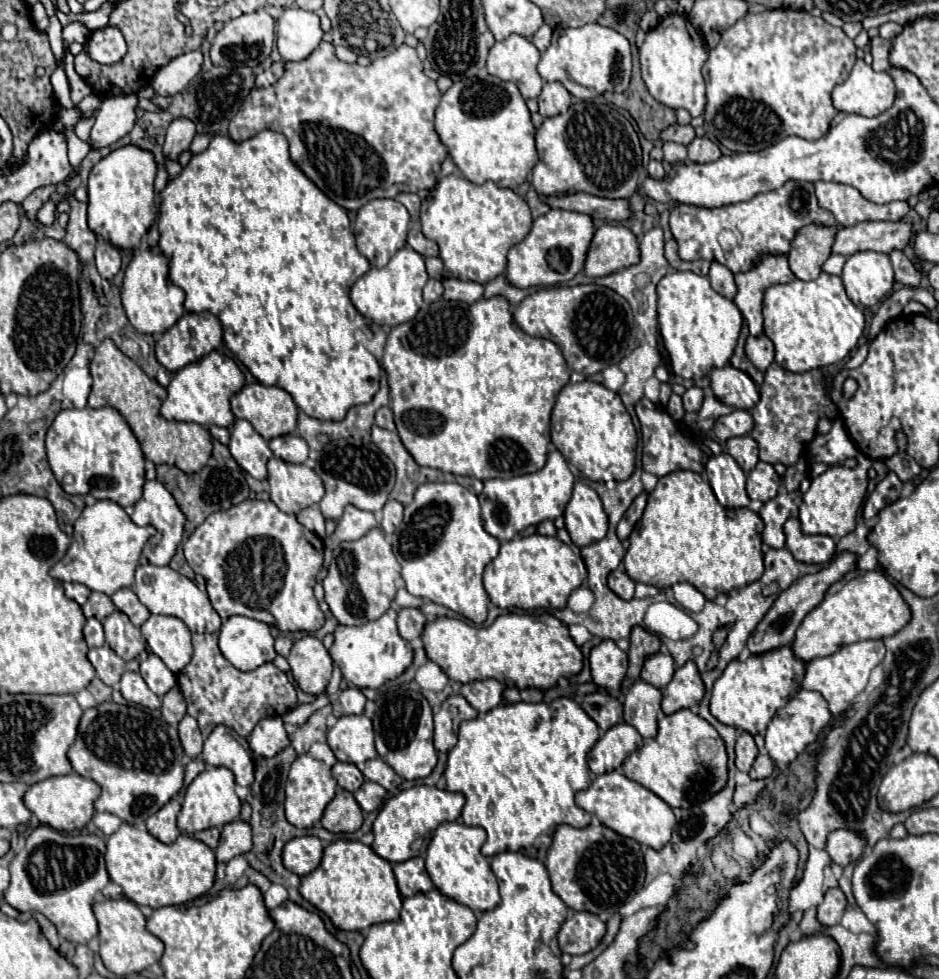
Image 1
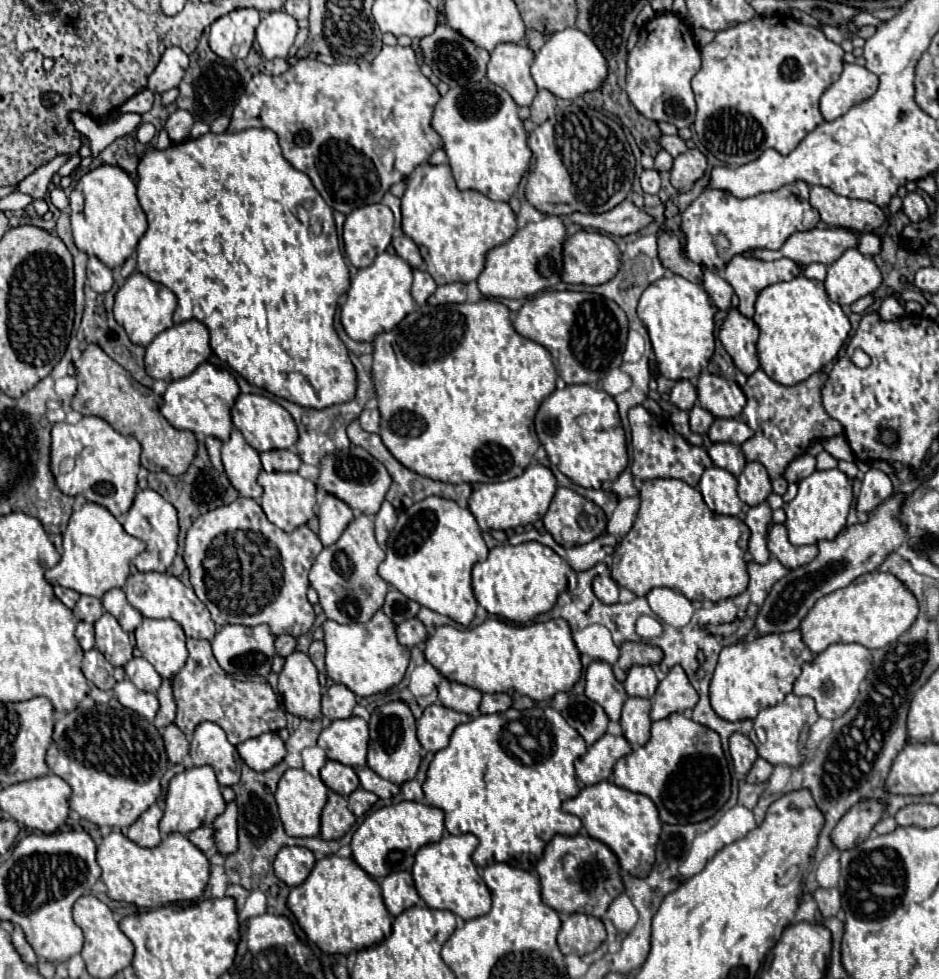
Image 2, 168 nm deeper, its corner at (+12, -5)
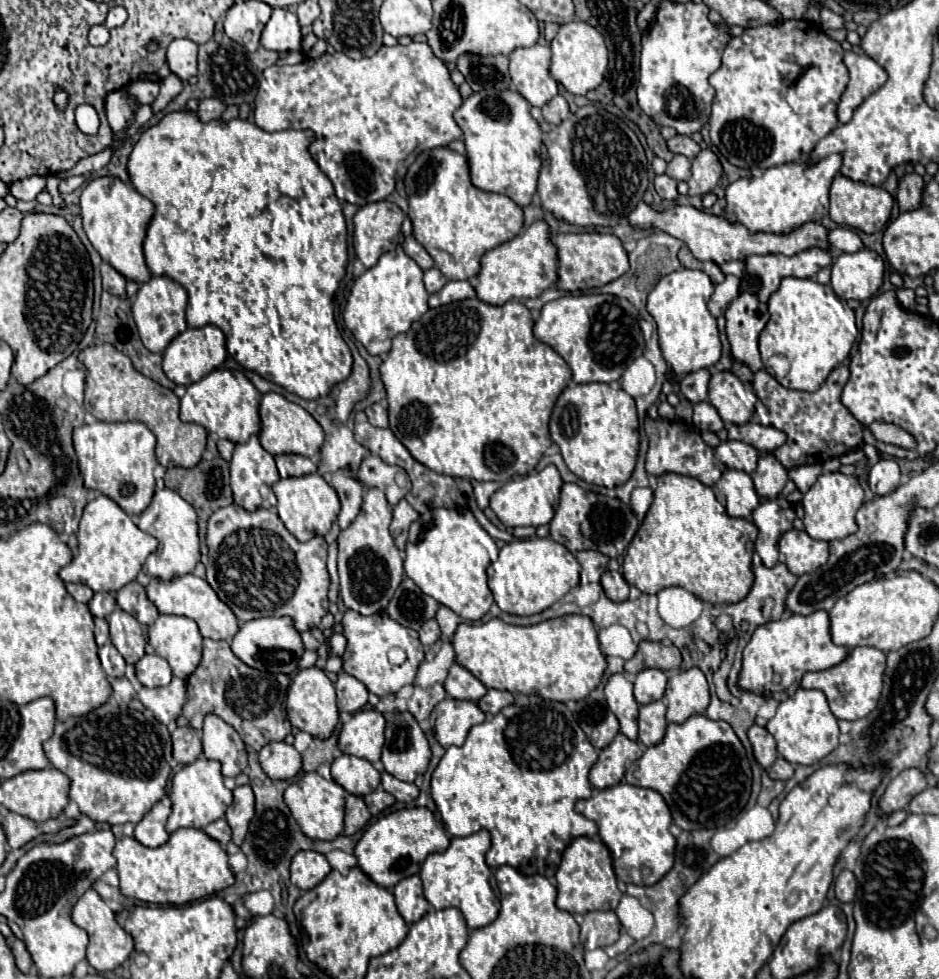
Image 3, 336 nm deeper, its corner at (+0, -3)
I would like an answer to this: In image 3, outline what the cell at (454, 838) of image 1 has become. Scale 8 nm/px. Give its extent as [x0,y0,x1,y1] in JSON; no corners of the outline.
[419,829,501,929]

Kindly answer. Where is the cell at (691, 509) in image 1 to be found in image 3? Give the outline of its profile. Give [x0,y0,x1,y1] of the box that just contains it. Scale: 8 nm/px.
[623,473,757,603]

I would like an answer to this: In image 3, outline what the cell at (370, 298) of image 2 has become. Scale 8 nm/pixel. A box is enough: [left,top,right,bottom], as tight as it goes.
[343,245,429,355]

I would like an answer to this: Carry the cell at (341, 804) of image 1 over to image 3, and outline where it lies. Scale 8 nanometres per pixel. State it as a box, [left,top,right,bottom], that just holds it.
[343,795,371,835]

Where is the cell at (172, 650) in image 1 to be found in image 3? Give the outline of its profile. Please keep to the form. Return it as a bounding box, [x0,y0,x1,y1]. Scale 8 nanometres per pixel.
[149,615,203,679]

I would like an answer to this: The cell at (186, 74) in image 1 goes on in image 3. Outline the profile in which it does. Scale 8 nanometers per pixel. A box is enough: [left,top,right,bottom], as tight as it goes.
[167,39,197,81]

